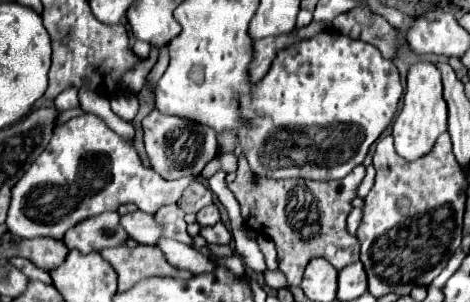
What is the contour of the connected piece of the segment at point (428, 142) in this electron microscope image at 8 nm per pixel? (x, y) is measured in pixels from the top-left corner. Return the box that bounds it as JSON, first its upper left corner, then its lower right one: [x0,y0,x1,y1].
[391,62,447,160]

